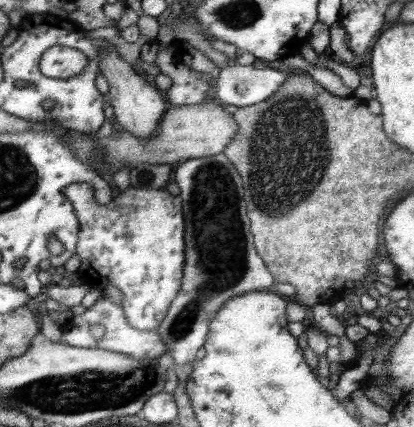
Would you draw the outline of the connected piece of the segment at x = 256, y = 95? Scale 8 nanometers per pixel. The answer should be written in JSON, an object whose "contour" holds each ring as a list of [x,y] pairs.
{"contour":[[[235,64],[230,67],[226,66],[220,70],[218,78],[214,80],[215,102],[228,104],[235,108],[252,106],[272,97],[285,84],[285,81],[284,73],[272,68],[266,67],[258,70],[252,64],[250,66]]]}

